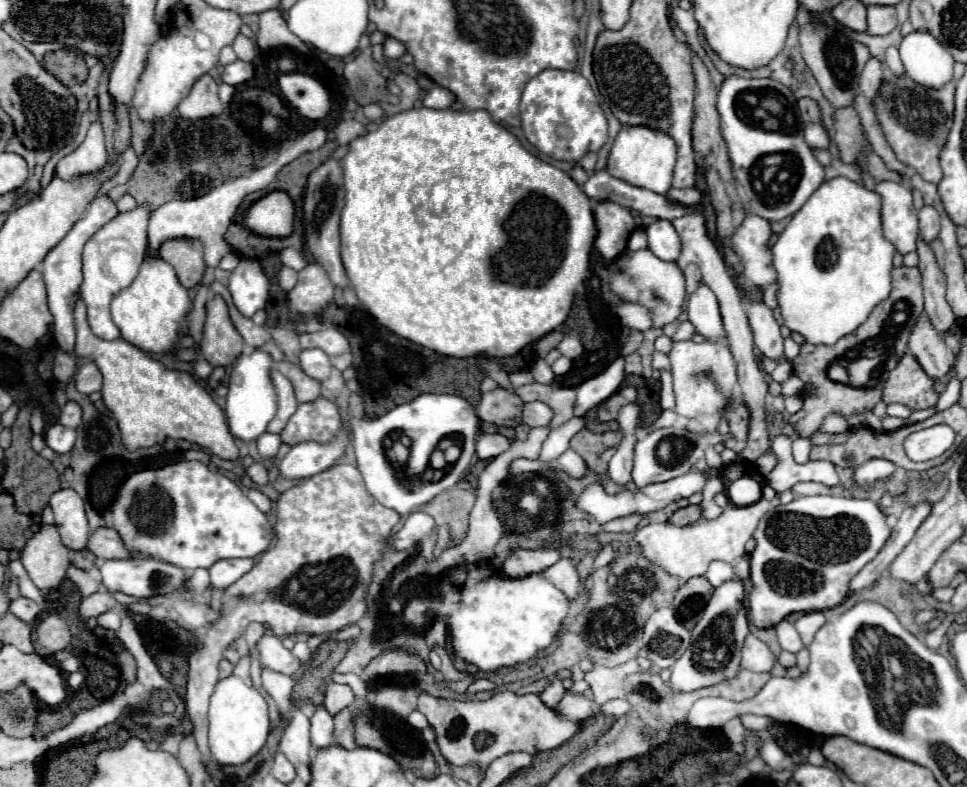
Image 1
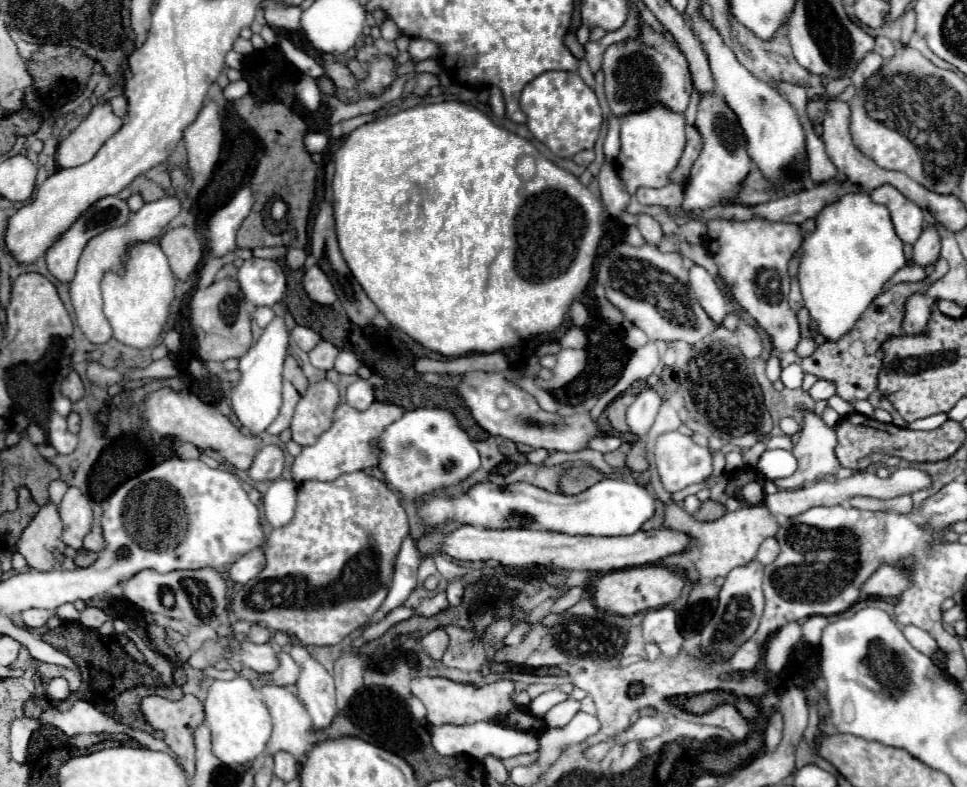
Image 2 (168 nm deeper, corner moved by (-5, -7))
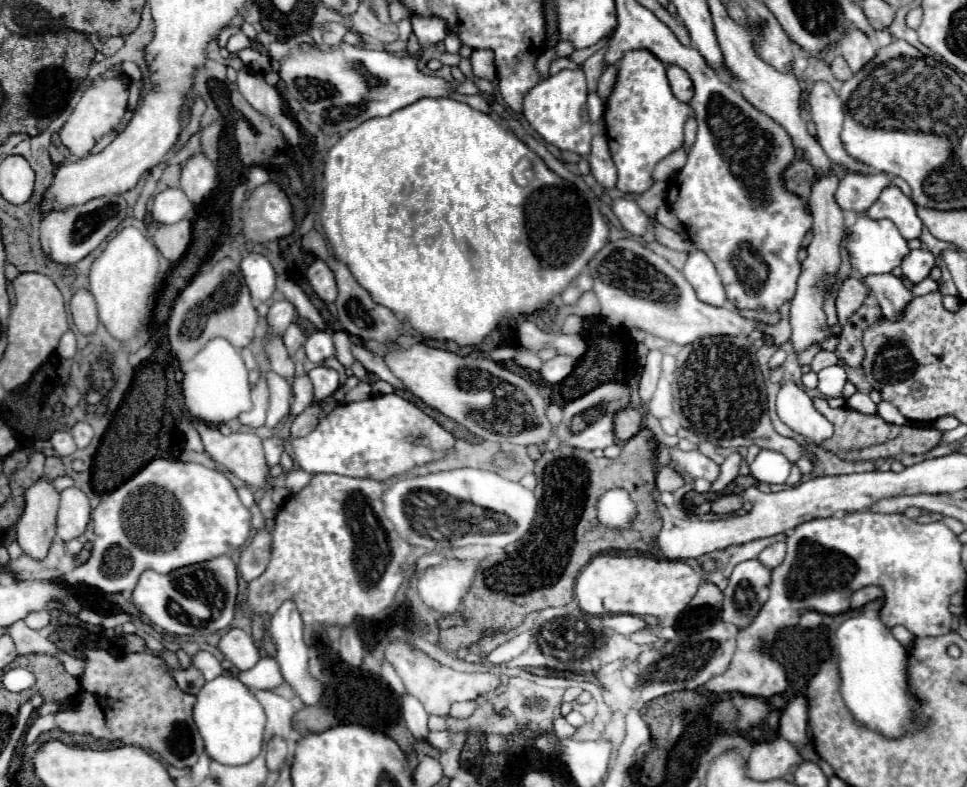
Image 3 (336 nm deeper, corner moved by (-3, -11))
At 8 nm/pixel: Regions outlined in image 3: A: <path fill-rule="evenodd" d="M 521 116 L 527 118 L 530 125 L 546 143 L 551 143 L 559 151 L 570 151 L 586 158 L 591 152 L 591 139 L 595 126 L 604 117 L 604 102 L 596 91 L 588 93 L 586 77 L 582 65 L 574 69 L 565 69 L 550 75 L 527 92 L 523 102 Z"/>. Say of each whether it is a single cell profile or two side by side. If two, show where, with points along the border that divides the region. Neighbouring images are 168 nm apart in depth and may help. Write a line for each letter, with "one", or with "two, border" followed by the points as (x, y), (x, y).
A: two, border (588, 93), (585, 110), (588, 120), (594, 126)

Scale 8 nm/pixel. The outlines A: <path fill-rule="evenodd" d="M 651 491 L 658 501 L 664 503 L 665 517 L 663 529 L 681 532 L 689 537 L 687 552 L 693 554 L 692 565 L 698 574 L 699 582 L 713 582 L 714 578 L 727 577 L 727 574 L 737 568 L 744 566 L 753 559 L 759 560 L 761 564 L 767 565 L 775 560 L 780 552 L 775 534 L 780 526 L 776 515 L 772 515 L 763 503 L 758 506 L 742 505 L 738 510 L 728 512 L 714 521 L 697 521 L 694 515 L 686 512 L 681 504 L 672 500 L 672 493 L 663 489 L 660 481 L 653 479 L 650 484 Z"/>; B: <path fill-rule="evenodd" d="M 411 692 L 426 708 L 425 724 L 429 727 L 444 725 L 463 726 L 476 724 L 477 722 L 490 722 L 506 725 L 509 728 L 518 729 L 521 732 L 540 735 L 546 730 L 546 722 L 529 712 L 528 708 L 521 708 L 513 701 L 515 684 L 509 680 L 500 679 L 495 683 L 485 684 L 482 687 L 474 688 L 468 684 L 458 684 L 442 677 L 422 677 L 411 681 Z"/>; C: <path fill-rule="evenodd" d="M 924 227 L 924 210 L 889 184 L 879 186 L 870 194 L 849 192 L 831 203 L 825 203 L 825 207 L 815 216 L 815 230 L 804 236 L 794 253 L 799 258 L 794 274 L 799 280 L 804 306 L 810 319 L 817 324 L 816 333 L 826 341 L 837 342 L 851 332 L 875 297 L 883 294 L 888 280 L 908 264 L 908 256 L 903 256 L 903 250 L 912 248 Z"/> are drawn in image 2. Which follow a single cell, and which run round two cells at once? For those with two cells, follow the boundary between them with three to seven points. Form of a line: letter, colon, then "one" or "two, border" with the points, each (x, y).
A: two, border (774, 537), (767, 537), (758, 546), (756, 558)
B: one
C: two, border (870, 194), (869, 196), (876, 203), (881, 203), (888, 209), (894, 232), (906, 246)

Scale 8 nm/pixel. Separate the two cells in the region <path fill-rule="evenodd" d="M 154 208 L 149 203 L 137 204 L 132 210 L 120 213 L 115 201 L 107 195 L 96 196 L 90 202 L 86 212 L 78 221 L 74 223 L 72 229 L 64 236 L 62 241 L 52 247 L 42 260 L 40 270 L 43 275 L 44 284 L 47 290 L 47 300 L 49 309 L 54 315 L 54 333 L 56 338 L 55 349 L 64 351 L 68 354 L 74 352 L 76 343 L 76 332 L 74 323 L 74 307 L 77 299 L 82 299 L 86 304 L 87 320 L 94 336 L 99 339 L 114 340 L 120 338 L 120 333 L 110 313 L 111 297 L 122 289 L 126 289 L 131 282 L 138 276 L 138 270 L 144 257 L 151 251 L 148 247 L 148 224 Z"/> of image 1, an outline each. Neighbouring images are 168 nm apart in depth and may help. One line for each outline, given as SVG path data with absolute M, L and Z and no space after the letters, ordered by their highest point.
M107 195L96 196L95 199L90 202L90 205L88 205L82 217L78 218L78 221L74 223L72 229L64 236L62 241L48 251L46 257L42 260L42 264L40 264L40 270L47 290L49 309L52 315L54 315L54 333L52 337L53 339L56 338L56 343L58 343L58 345L55 346L55 349L59 351L71 354L74 352L75 348L76 332L73 312L75 301L79 299L79 286L83 281L83 245L86 245L88 239L90 239L100 227L106 225L107 221L114 219L114 217L118 215L118 212L116 202L112 201L110 197Z
M149 203L137 204L132 210L118 215L106 225L100 227L82 250L83 281L78 295L86 304L87 320L94 336L99 339L114 340L120 333L110 313L111 297L122 289L126 289L138 276L138 270L144 257L151 251L148 247L148 224L154 208Z

